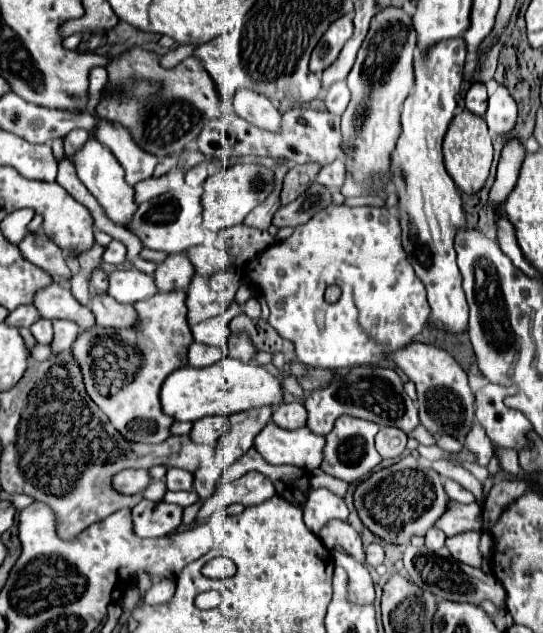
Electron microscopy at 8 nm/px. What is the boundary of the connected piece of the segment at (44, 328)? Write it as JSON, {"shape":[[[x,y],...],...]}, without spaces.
{"shape":[[[40,319],[40,323],[34,323],[34,325],[30,327],[30,331],[32,331],[32,335],[36,337],[38,343],[50,345],[52,339],[54,339],[54,333],[52,333],[52,321],[50,321],[50,319]]]}

